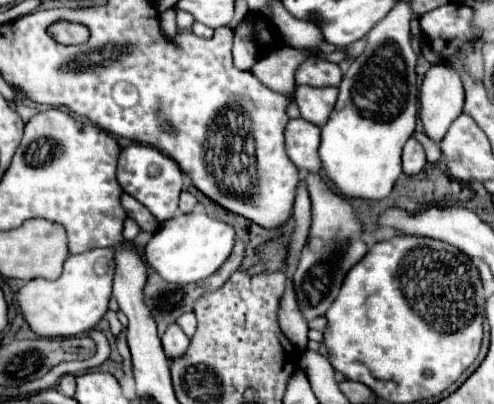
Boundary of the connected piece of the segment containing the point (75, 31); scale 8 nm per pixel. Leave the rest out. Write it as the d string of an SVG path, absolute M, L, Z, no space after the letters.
M60 22L60 24L54 24L54 28L50 28L50 36L62 44L78 44L88 40L88 30L84 26Z

